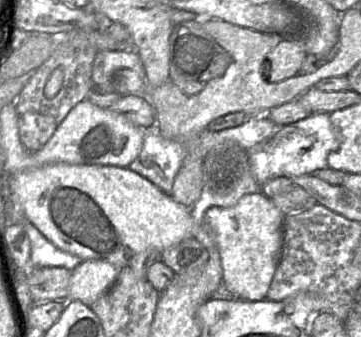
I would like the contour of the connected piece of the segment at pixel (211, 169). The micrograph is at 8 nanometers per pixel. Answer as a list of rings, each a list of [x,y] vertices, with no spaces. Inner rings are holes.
[[[233,142],[213,148],[203,159],[203,186],[199,199],[191,207],[196,223],[201,223],[205,213],[213,207],[228,208],[242,196],[261,191],[261,185],[253,177],[246,151]]]

